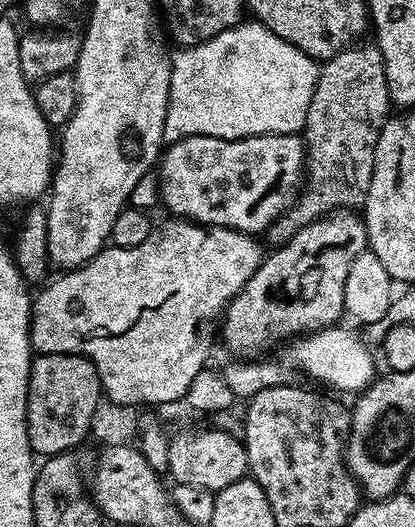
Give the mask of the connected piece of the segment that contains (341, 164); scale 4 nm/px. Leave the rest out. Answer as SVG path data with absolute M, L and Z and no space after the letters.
M353 43L320 65L318 83L310 99L310 111L306 111L306 123L302 130L304 142L304 172L306 174L298 196L292 206L266 230L266 238L272 247L287 245L302 227L319 217L325 217L336 209L351 209L363 206L370 179L374 171L374 147L378 143L380 129L390 116L386 67L382 51L375 43Z

